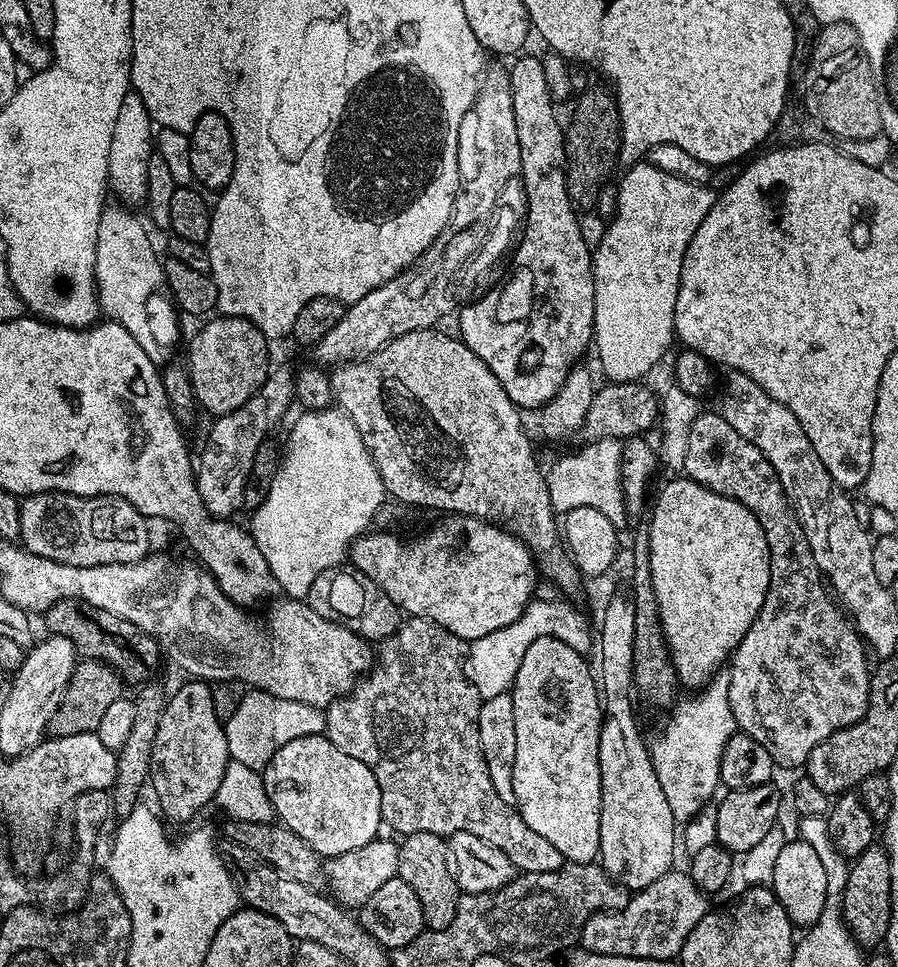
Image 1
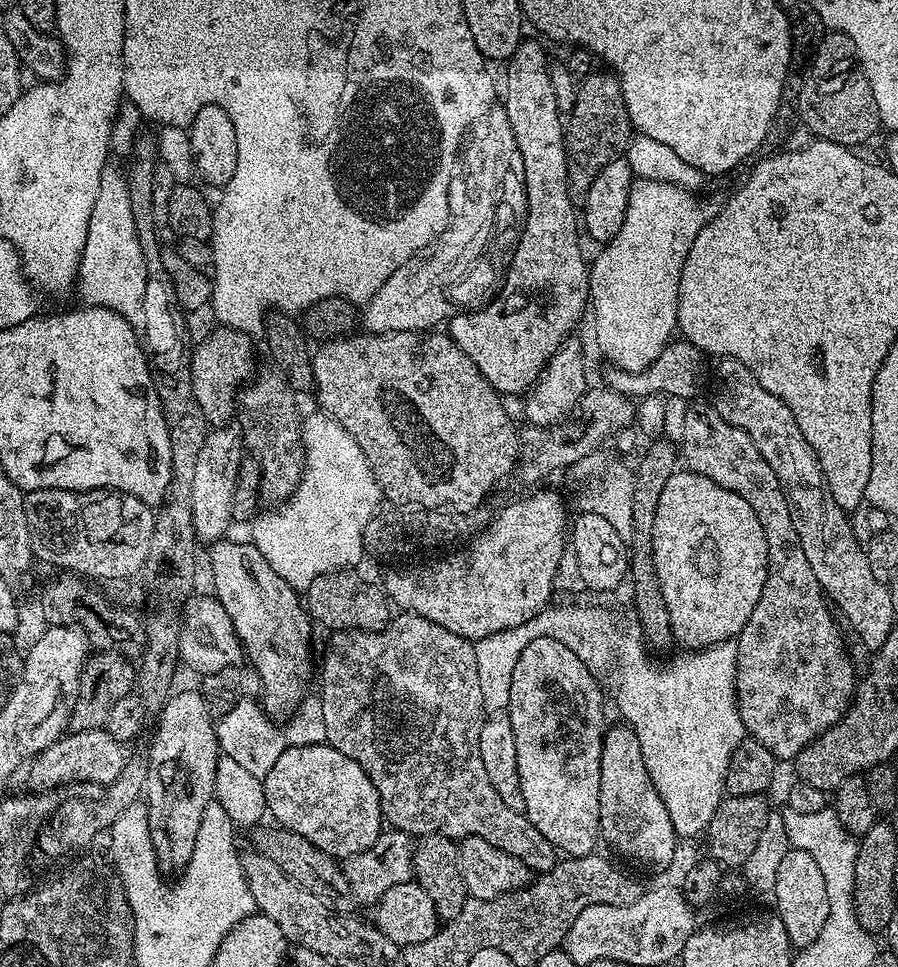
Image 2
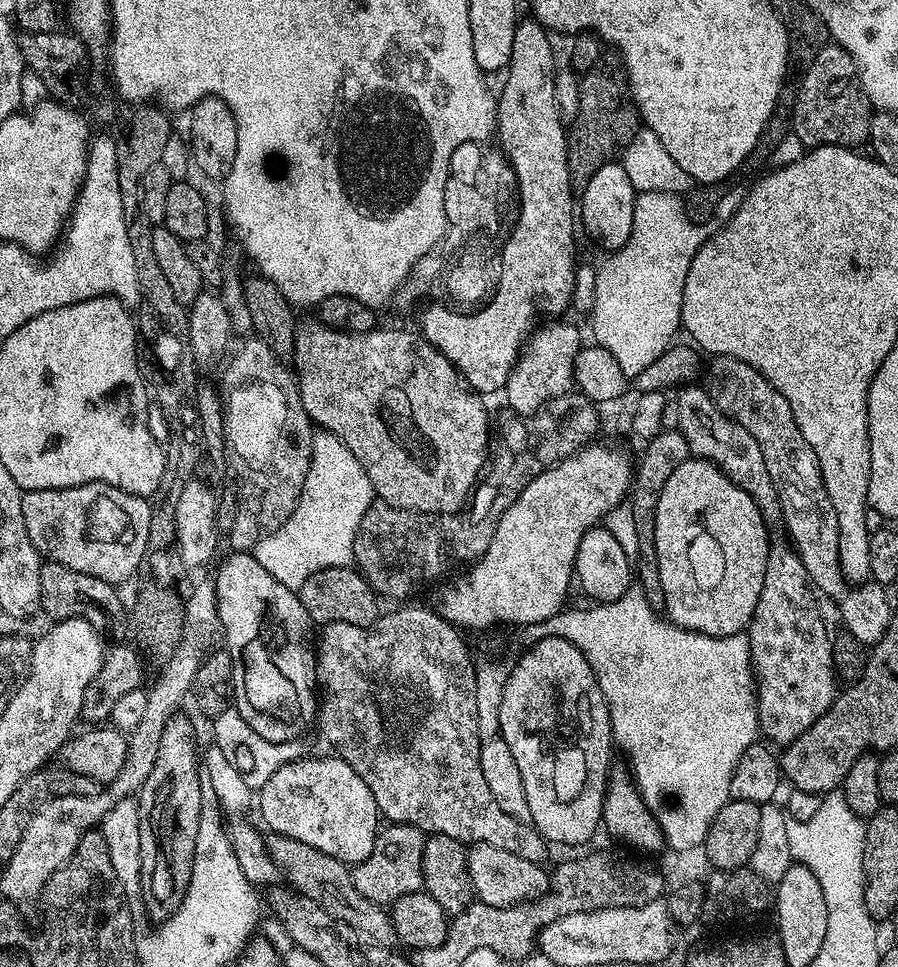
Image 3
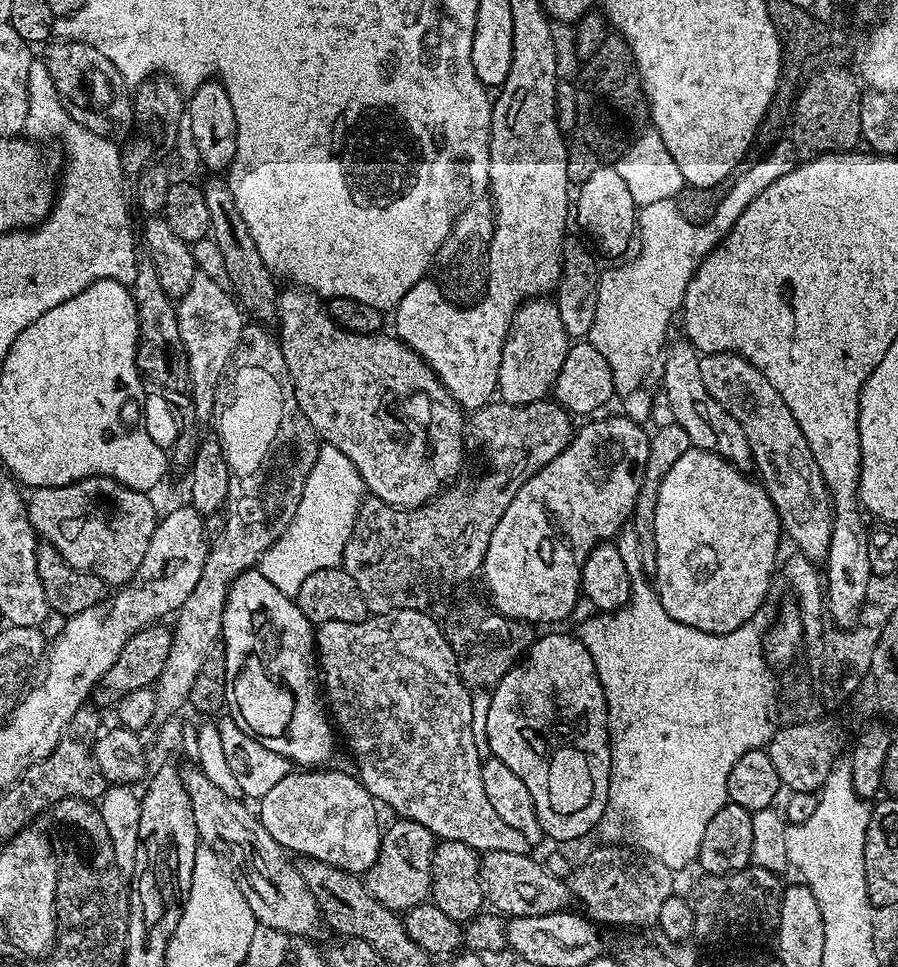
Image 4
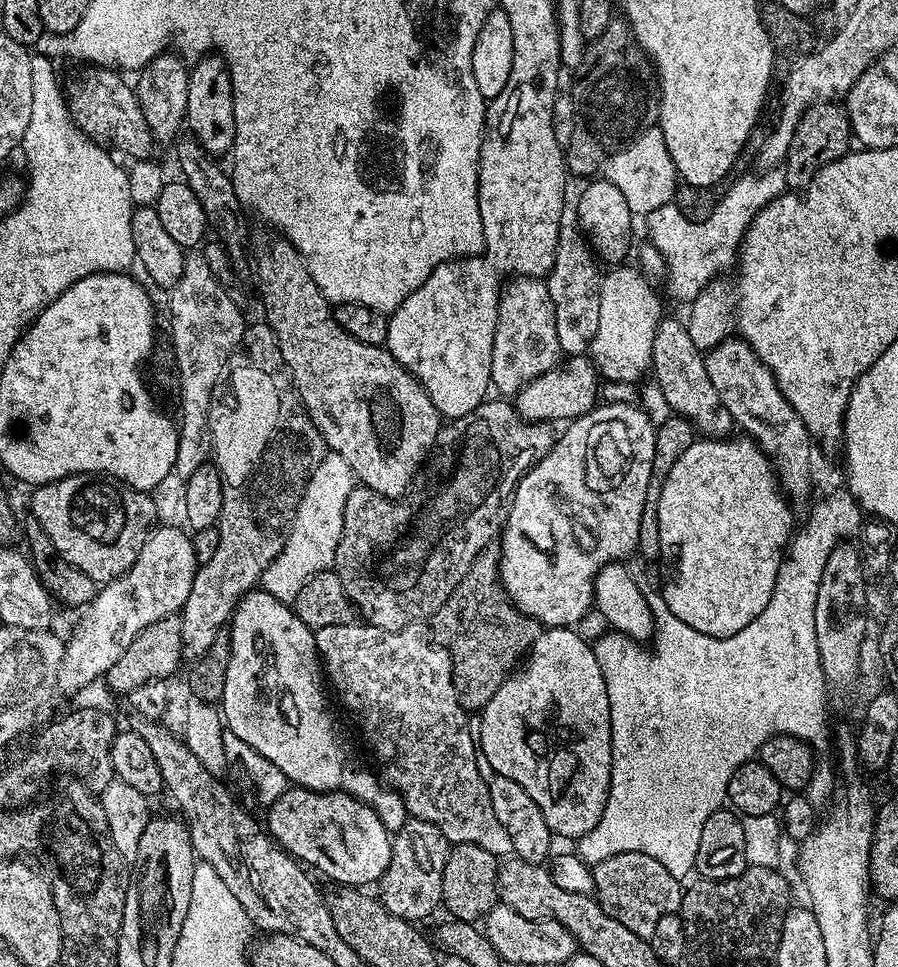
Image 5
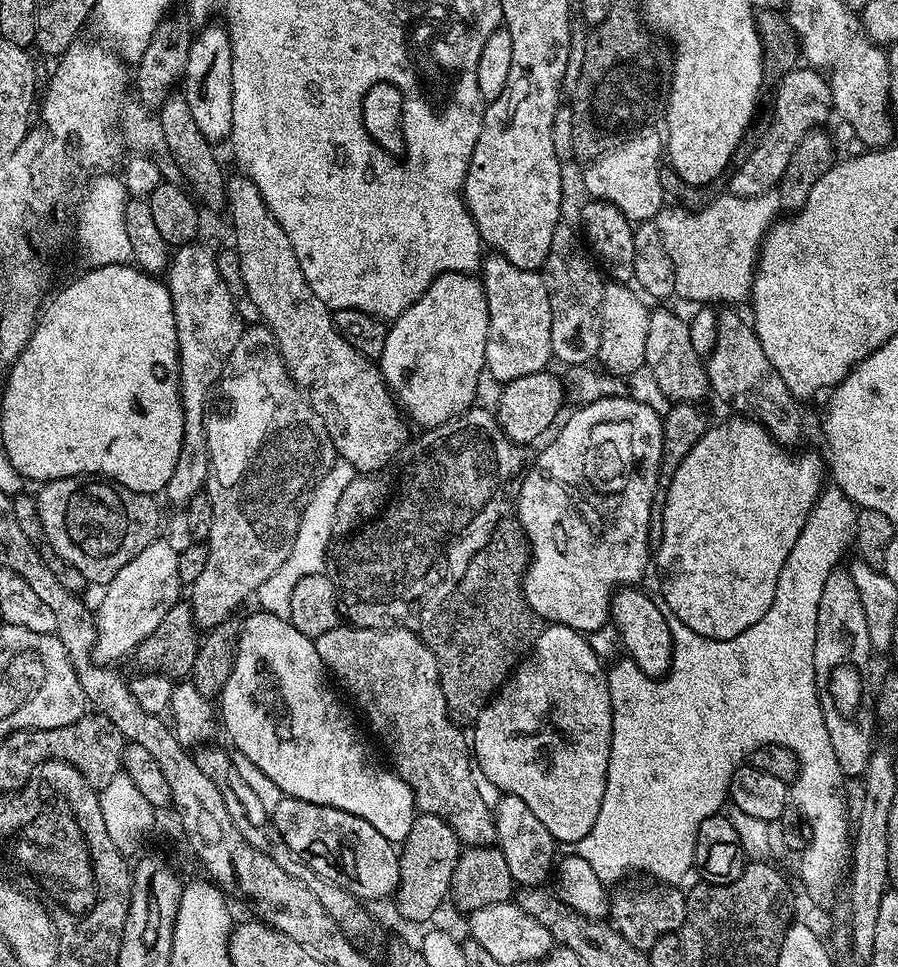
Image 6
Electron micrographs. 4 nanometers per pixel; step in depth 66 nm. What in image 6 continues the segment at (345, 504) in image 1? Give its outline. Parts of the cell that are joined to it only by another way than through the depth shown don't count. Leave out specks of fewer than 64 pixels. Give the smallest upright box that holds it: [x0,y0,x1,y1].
[254,458,357,620]

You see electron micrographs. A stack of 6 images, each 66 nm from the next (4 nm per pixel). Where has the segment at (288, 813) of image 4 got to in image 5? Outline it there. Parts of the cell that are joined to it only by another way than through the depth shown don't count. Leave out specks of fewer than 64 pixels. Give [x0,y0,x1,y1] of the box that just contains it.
[266,786,392,886]

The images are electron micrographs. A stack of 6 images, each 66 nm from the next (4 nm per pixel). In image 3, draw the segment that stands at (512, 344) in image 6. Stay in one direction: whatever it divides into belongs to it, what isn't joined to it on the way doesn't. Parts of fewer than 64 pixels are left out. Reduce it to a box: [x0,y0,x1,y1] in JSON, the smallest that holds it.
[502,324,581,416]

